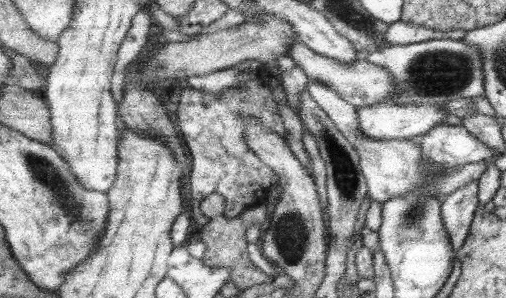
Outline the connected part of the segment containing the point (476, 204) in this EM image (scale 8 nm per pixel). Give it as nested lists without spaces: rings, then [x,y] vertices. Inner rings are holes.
[[[474,180],[465,187],[459,187],[457,191],[450,193],[450,196],[444,201],[443,222],[456,252],[470,235],[476,211],[482,207],[478,198],[480,180]]]

